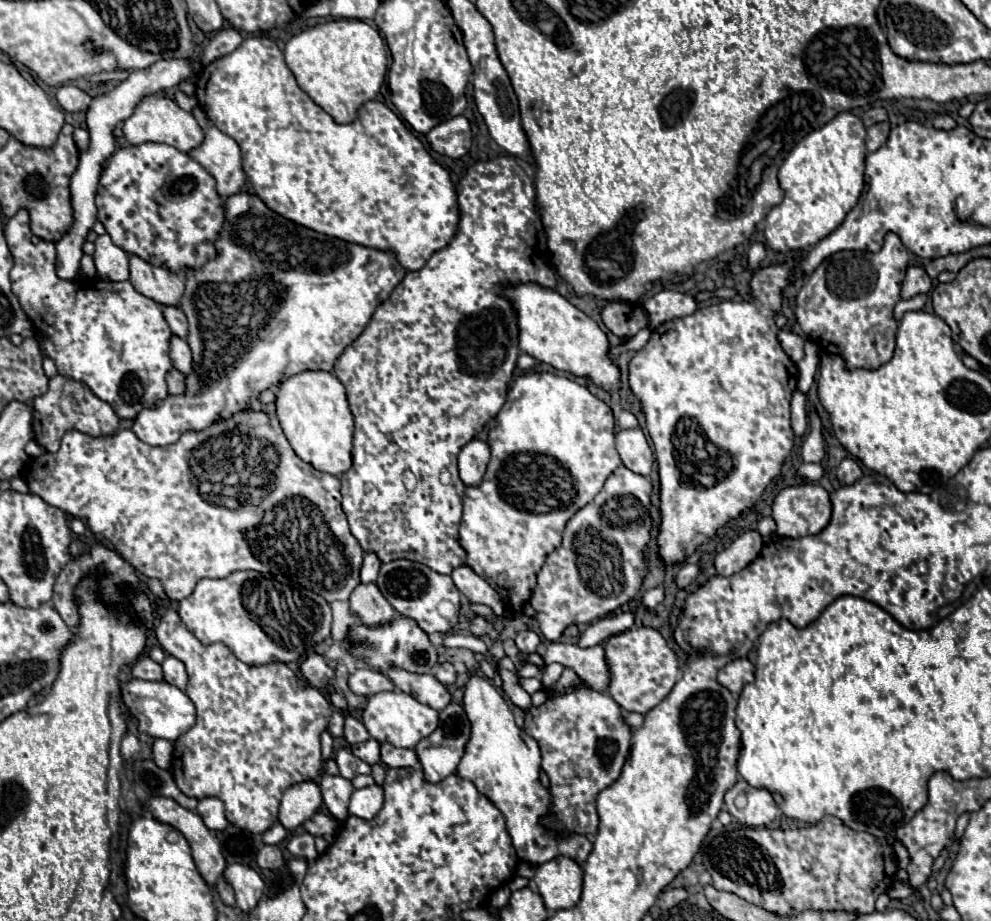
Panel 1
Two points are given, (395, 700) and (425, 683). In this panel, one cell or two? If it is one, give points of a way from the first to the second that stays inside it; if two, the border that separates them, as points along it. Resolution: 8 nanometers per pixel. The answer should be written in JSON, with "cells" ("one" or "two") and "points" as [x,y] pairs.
{"cells":"two","points":[[395,688],[410,694],[415,700],[428,704],[431,708],[439,711]]}

